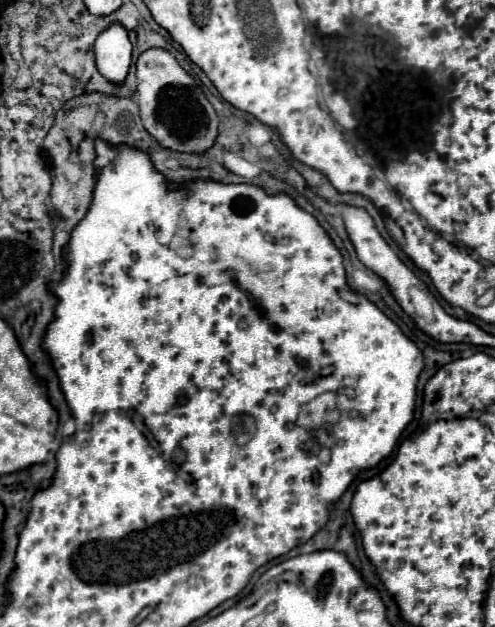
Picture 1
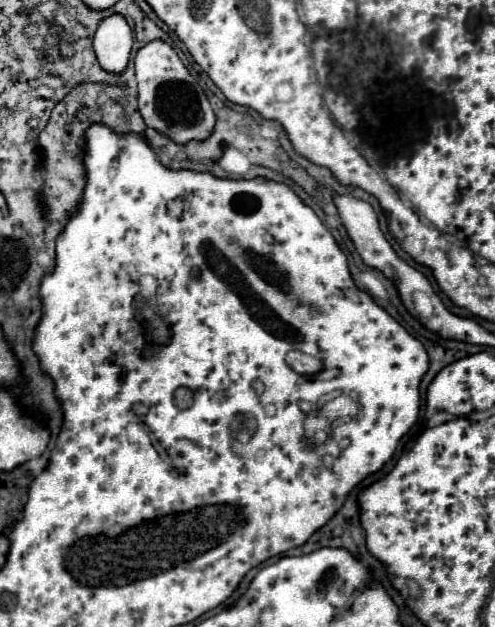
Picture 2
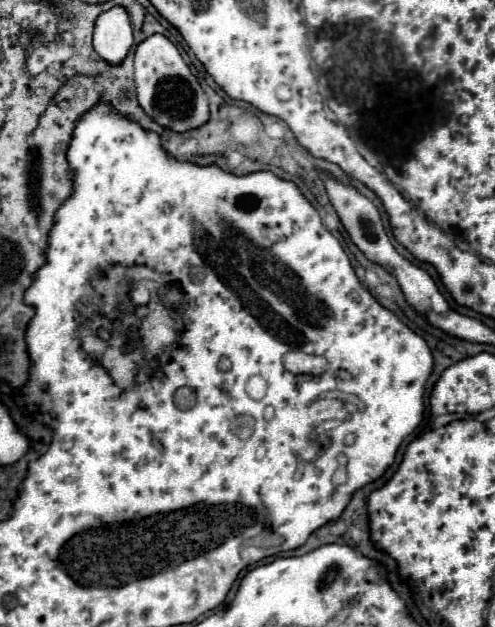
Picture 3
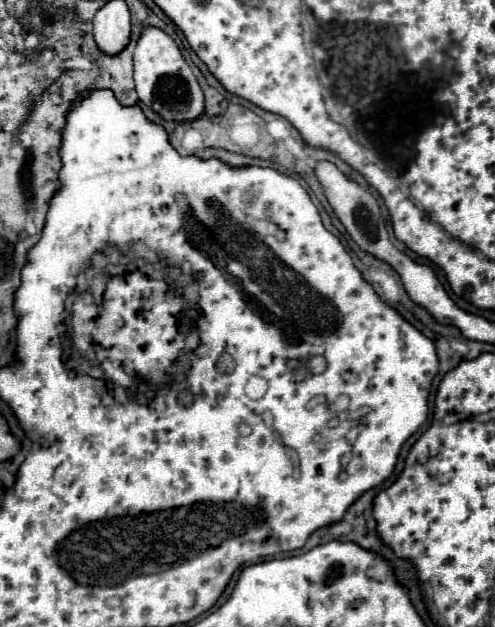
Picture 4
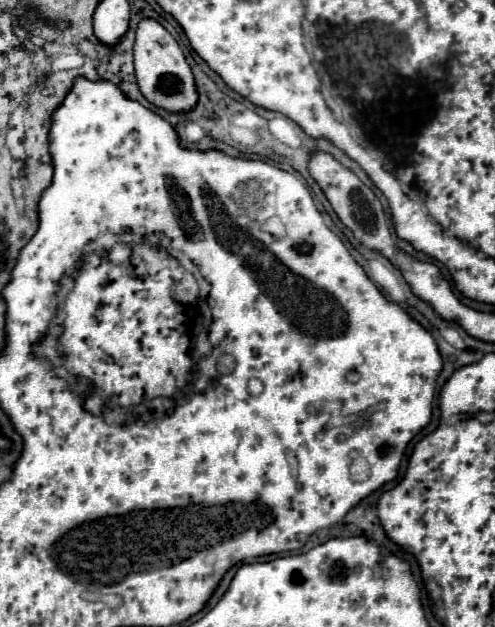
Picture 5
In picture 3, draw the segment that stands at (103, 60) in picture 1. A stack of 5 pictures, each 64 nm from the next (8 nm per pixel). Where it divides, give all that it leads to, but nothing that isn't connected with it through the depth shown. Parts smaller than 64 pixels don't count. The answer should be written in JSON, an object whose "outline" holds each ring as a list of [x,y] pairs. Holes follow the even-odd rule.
{"outline":[[[112,6],[96,18],[94,50],[108,64],[118,64],[120,60],[124,60],[132,44],[132,24],[126,8]]]}

